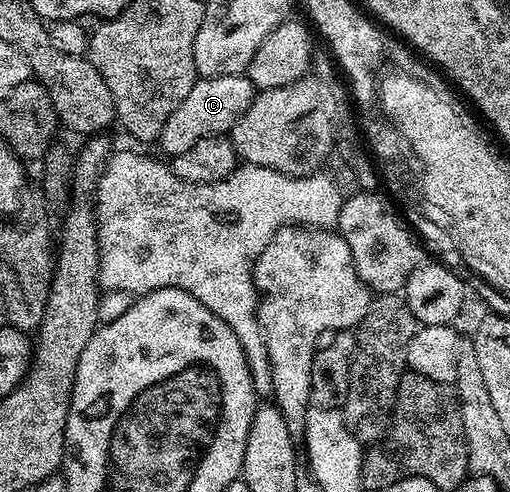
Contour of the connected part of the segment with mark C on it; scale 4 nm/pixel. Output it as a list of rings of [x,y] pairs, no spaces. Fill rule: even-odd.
[[[245,74],[217,75],[211,79],[199,78],[192,85],[188,97],[180,101],[180,109],[164,121],[164,129],[158,135],[157,146],[162,146],[162,151],[167,157],[173,157],[180,153],[188,153],[196,141],[200,141],[209,135],[222,135],[229,132],[237,123],[238,118],[252,105],[256,94],[254,83]]]

